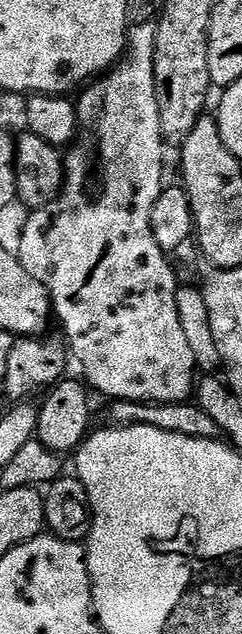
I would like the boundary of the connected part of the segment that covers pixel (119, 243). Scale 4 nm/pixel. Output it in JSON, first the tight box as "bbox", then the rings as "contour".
{"bbox":[17,19,197,404],"contour":[[[154,19],[139,20],[130,25],[127,33],[127,50],[123,53],[123,59],[114,68],[108,68],[106,73],[92,79],[78,93],[79,100],[74,101],[78,133],[73,143],[66,149],[63,162],[63,188],[59,196],[49,206],[36,208],[30,213],[27,225],[19,236],[19,248],[17,255],[19,261],[45,286],[45,290],[51,295],[54,315],[63,323],[67,331],[66,339],[75,343],[73,348],[73,360],[83,367],[82,379],[92,389],[95,388],[105,395],[116,400],[140,400],[143,404],[182,404],[192,399],[197,388],[197,375],[195,376],[196,349],[189,346],[185,339],[185,330],[181,322],[181,314],[177,314],[177,294],[179,293],[180,281],[175,281],[175,272],[171,269],[168,253],[157,246],[157,238],[153,238],[153,206],[157,198],[163,193],[165,181],[163,181],[163,148],[165,149],[165,137],[161,126],[161,110],[157,102],[157,90],[155,89],[155,43],[157,42],[158,23]]]}

